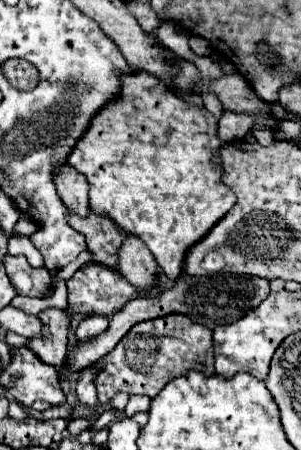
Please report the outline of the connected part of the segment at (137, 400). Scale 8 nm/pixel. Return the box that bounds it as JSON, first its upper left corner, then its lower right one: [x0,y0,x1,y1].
[124,395,150,417]

